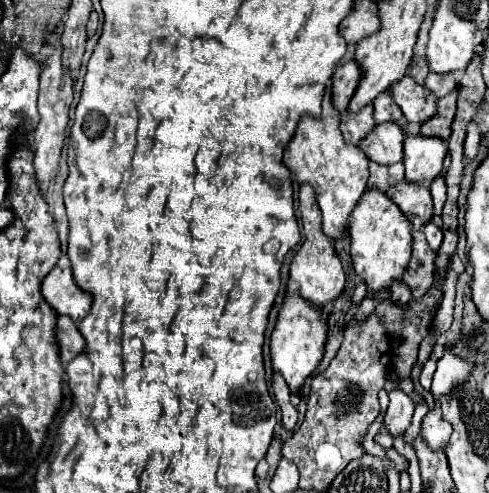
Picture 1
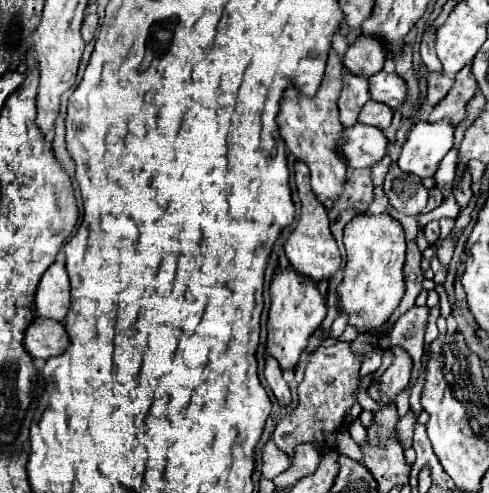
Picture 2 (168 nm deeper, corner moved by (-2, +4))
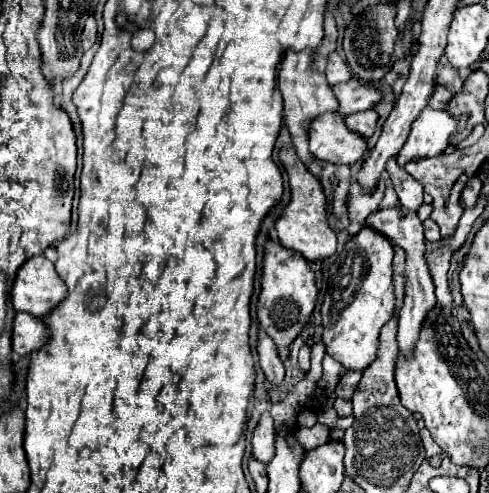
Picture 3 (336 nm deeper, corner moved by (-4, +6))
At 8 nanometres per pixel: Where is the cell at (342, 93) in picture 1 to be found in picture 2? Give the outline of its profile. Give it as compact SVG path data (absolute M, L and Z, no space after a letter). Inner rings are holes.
M362 33L346 51L342 63L344 67L362 77L370 77L384 67L386 49L382 45L380 35L366 35Z

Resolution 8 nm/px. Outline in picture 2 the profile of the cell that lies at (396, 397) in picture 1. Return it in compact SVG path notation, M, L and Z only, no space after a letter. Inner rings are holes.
M392 347L390 349L394 353L394 361L392 365L384 371L384 375L380 377L380 385L382 391L386 393L388 399L396 399L396 395L406 389L408 381L410 381L410 371L412 371L412 357L402 349L402 347Z

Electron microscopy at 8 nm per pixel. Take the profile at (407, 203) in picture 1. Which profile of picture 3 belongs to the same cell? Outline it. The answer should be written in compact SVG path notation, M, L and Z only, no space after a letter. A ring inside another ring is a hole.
M394 157L386 165L386 173L388 173L388 177L390 177L392 185L394 185L394 191L396 191L398 199L400 199L400 207L404 211L418 211L418 207L424 203L422 201L422 197L424 197L422 185L410 173L400 169Z

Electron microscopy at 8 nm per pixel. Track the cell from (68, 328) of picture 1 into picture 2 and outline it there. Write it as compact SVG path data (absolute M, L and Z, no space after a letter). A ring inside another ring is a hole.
M32 319L24 333L24 347L34 359L48 359L66 349L66 329L54 319Z

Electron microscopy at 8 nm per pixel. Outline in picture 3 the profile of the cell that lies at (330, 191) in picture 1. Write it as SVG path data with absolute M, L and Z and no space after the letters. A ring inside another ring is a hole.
M326 11L324 17L324 41L320 45L320 49L316 53L300 51L300 53L286 53L278 71L278 87L282 91L284 97L284 121L286 127L292 135L292 143L298 151L298 157L302 163L314 163L316 157L312 157L312 153L308 151L308 127L310 123L320 117L322 113L338 113L338 101L330 89L330 85L326 83L326 63L328 63L328 55L336 51L336 37L338 37L338 29L334 23L334 17L330 11Z

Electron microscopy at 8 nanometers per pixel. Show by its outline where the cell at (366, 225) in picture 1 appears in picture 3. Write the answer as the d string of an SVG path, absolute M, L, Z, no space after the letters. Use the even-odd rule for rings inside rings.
M364 225L360 233L352 235L330 267L328 291L322 303L322 339L328 355L344 365L344 369L364 371L376 359L376 341L380 329L394 315L394 283L392 283L394 245L388 237L380 237L374 229Z

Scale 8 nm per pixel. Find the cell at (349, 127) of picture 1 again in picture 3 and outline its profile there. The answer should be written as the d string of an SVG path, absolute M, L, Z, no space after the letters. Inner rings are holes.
M332 53L328 57L328 69L326 69L326 77L328 77L328 83L330 87L334 87L336 83L340 81L350 81L352 79L352 73L346 65L346 61L338 55L338 53Z

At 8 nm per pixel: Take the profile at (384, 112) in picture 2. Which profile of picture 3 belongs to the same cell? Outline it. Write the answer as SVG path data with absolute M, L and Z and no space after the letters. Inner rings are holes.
M368 109L368 111L360 111L360 113L350 113L346 117L346 125L364 135L364 137L372 137L374 129L376 129L376 123L378 123L378 113L374 109Z

